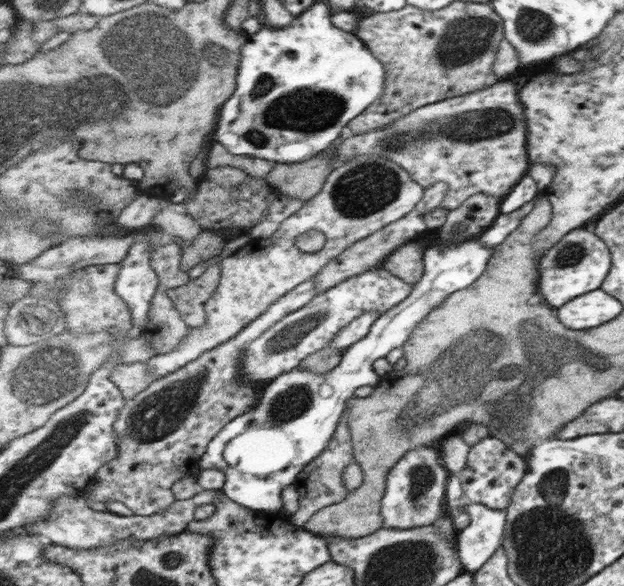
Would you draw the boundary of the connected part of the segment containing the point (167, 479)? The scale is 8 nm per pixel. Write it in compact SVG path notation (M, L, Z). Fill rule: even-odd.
M315 277L308 279L306 283L299 284L294 291L275 302L259 319L251 322L236 339L207 352L178 372L156 380L136 398L128 400L126 408L115 424L119 433L119 456L100 469L99 485L86 498L104 503L108 500L123 502L136 515L155 515L168 510L178 501L170 489L174 486L174 482L198 470L200 461L207 454L211 442L235 418L246 415L257 407L259 400L262 399L264 384L247 380L246 372L243 372L243 356L247 356L247 348L252 342L260 339L260 336L271 331L272 326L310 303L317 294Z

